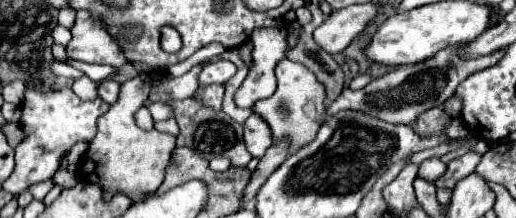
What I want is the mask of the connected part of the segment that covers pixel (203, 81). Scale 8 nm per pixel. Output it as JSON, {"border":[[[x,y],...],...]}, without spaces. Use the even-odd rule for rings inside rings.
{"border":[[[211,61],[211,63],[207,63],[203,69],[201,69],[201,73],[199,73],[199,77],[197,77],[197,81],[199,81],[199,87],[207,87],[207,85],[217,85],[217,83],[221,83],[221,85],[225,85],[233,75],[235,75],[235,65],[231,63],[231,61]]]}

